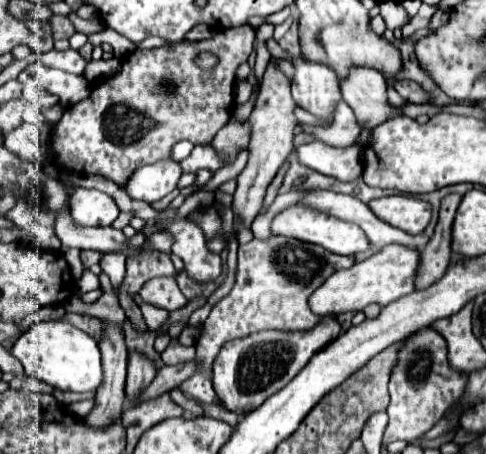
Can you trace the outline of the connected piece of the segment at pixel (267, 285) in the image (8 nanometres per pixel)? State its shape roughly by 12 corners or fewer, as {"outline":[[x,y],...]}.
{"outline":[[285,236],[239,246],[195,344],[201,372],[259,330],[309,330],[309,294],[355,264]]}

